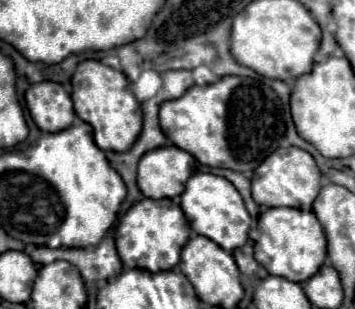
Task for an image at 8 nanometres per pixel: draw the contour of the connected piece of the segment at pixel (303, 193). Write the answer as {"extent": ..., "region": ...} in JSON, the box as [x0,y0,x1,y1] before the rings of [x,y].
{"extent":[251,147,321,211],"region":[[[287,147],[273,151],[257,169],[251,179],[251,191],[257,205],[263,207],[295,207],[301,211],[311,211],[313,199],[317,197],[321,187],[321,173],[313,161],[313,157],[299,149]]]}

